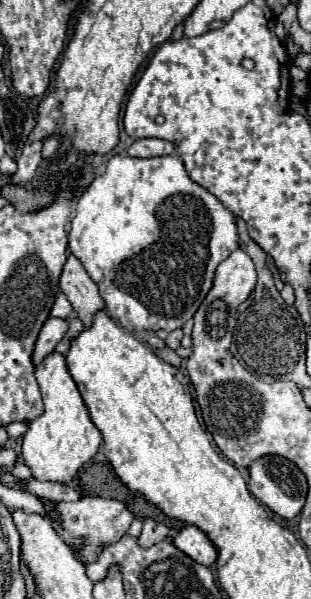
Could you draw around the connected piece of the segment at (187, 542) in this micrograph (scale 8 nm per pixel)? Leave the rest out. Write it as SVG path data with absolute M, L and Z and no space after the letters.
M184 526L174 538L174 544L192 560L204 566L212 566L218 558L218 548L198 526Z

